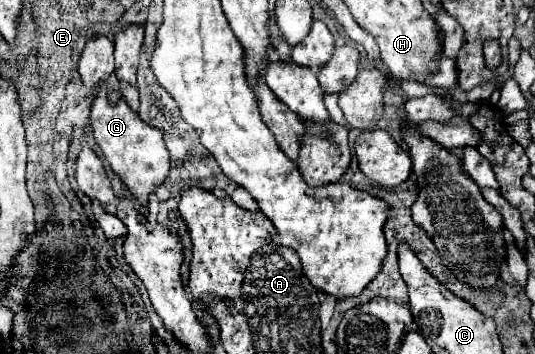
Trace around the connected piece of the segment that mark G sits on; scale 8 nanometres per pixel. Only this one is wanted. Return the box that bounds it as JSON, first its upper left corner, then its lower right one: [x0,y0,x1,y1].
[91,89,169,203]

